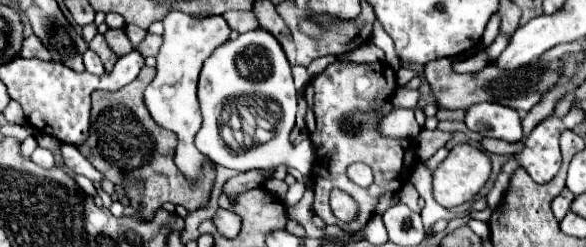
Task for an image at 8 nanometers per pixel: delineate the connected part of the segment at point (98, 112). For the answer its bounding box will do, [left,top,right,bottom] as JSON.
[79,67,211,221]

